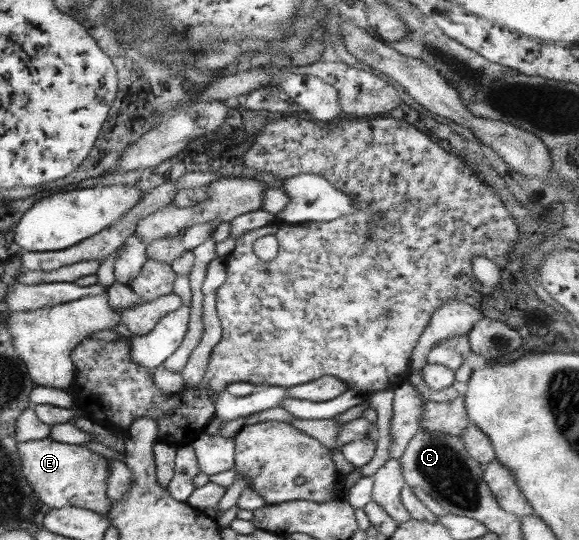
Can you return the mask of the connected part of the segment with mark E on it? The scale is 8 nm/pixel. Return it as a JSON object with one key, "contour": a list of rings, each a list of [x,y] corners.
{"contour":[[[50,438],[17,443],[22,473],[34,495],[51,509],[64,506],[88,509],[97,514],[109,512],[111,502],[106,495],[109,464],[104,457],[78,445],[68,445]]]}

